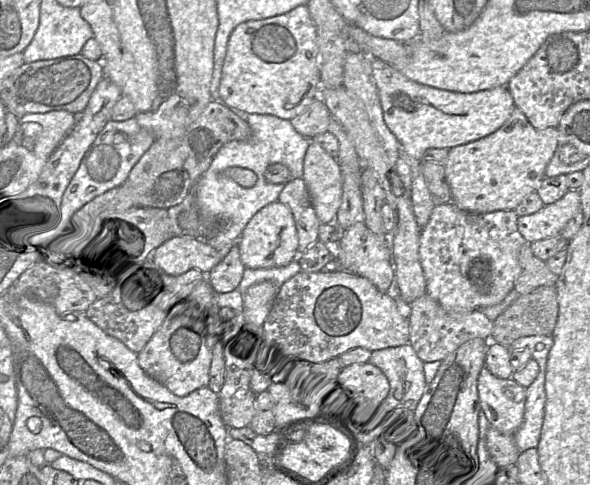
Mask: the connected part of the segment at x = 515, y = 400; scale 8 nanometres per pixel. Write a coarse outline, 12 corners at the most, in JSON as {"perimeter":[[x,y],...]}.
{"perimeter":[[484,366],[477,379],[489,426],[514,435],[525,389]]}

